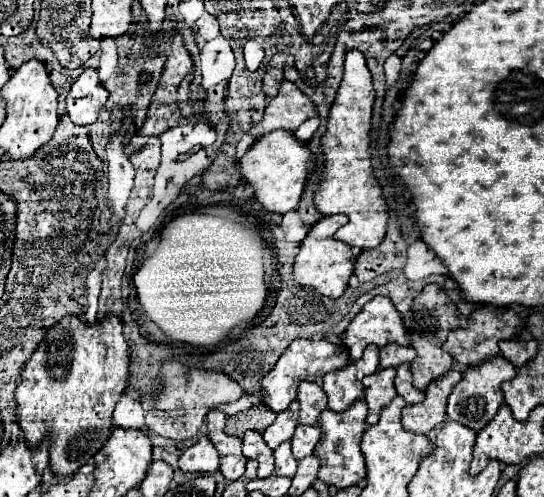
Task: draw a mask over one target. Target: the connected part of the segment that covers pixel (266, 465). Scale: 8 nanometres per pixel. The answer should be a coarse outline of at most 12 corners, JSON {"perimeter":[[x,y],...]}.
{"perimeter":[[261,433],[243,435],[243,455],[259,461],[257,477],[269,477],[275,469],[273,451]]}

